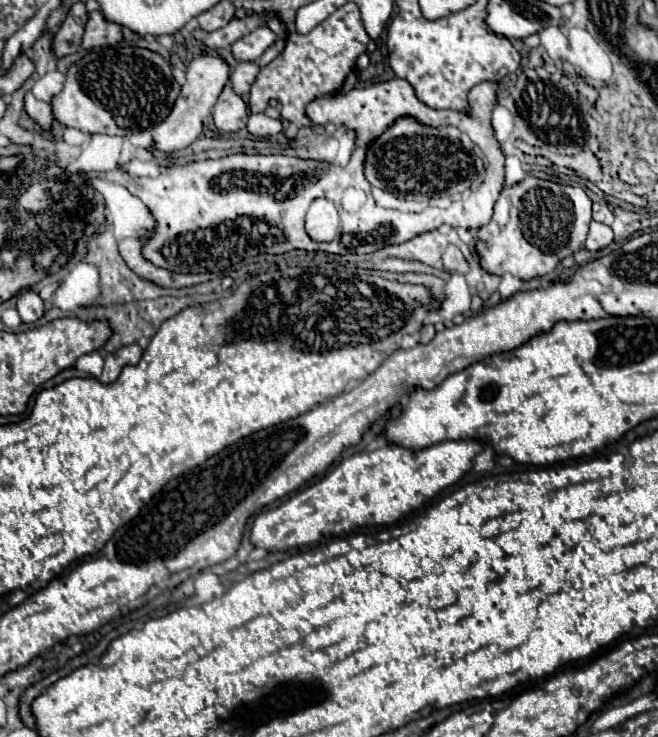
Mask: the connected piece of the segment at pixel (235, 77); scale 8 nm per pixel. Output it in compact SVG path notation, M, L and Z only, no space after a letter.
M239 62L237 68L231 72L231 84L233 90L239 96L247 96L251 90L251 84L257 80L259 66L255 62Z

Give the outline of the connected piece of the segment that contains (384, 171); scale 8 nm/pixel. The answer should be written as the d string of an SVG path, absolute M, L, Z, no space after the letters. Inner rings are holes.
M397 118L397 122L393 122L393 126L385 130L385 134L381 134L379 138L375 138L375 142L371 142L365 156L365 178L369 180L369 184L373 188L381 188L397 196L413 194L421 198L421 192L423 192L423 198L425 196L431 198L437 194L445 194L451 188L457 188L457 184L459 188L477 188L483 182L483 174L485 174L485 166L483 166L481 150L465 134L463 134L463 140L455 140L455 138L449 138L445 130L425 126L415 118Z

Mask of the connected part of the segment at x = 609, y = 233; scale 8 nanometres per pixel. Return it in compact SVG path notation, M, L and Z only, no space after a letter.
M591 222L591 230L587 236L585 248L591 252L597 252L597 250L607 248L611 242L613 242L613 230L601 222Z

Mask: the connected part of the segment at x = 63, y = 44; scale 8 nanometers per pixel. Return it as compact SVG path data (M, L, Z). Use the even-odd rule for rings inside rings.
M83 2L73 4L67 18L65 18L65 22L63 22L63 26L61 26L61 30L57 32L57 36L53 40L53 50L59 58L79 50L87 20L89 20L89 14L87 14L85 4Z

